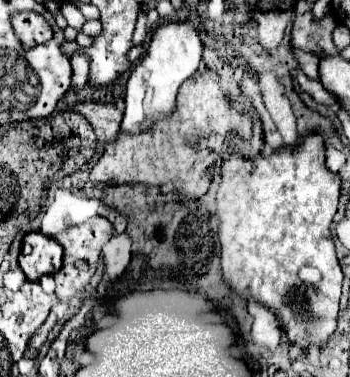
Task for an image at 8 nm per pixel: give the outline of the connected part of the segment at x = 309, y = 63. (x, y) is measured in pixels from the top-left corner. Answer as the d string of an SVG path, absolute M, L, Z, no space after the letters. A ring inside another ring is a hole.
M293 49L293 53L299 59L303 73L309 79L317 79L319 77L319 57L315 53L305 53L305 51L299 51L299 49Z

